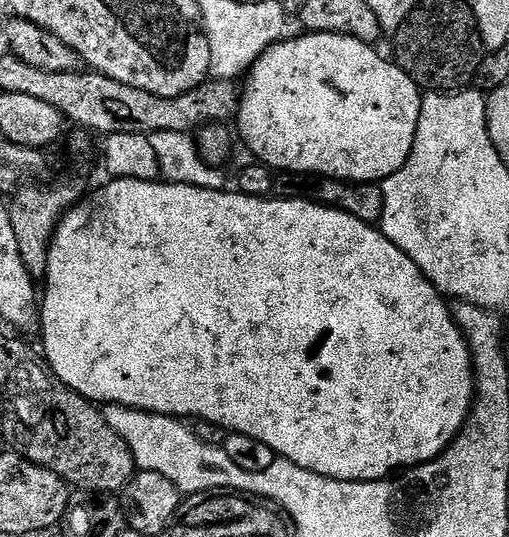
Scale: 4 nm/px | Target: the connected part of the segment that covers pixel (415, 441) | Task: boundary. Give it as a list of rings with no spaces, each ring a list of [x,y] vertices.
[[[112,178],[112,179],[109,179],[109,180],[108,180],[108,181],[107,181],[107,182],[108,182],[108,183],[109,183],[109,184],[104,184],[104,185],[102,185],[102,186],[101,186],[101,188],[100,188],[100,189],[98,189],[98,190],[97,190],[97,192],[96,192],[96,193],[94,193],[94,194],[93,194],[93,196],[92,196],[92,193],[91,193],[91,195],[89,195],[89,196],[88,196],[88,197],[87,197],[87,198],[85,198],[85,199],[83,199],[83,200],[81,200],[81,201],[80,201],[80,203],[79,203],[79,204],[77,204],[77,205],[76,205],[76,207],[75,207],[75,208],[69,208],[69,209],[68,209],[68,211],[67,211],[67,212],[65,212],[65,213],[64,213],[64,216],[63,216],[63,217],[62,217],[62,219],[61,219],[61,220],[60,220],[60,224],[59,224],[59,226],[58,226],[58,227],[56,227],[56,232],[55,232],[55,233],[54,233],[54,234],[53,234],[53,235],[52,235],[52,245],[51,245],[51,246],[50,246],[50,250],[49,250],[49,251],[48,251],[48,265],[47,265],[47,266],[46,266],[46,274],[45,274],[45,275],[44,275],[44,277],[43,277],[43,280],[42,280],[42,303],[41,303],[41,304],[40,304],[40,305],[39,305],[39,308],[38,308],[38,328],[41,328],[41,330],[42,330],[42,331],[44,331],[44,352],[43,352],[43,348],[42,348],[42,356],[43,356],[43,359],[44,359],[44,360],[45,360],[45,361],[46,361],[46,363],[47,363],[47,365],[48,365],[48,367],[49,367],[49,368],[51,368],[51,370],[52,370],[52,375],[54,375],[54,376],[56,376],[56,377],[58,377],[58,379],[60,379],[60,381],[61,381],[61,382],[63,382],[63,384],[65,384],[65,386],[67,386],[67,387],[68,387],[68,388],[69,388],[69,389],[70,389],[70,390],[74,390],[74,391],[75,391],[75,392],[77,392],[77,393],[78,393],[78,394],[82,394],[82,395],[83,395],[83,396],[85,396],[85,398],[86,398],[86,399],[88,399],[88,400],[91,400],[91,401],[92,401],[92,403],[93,403],[93,404],[95,404],[95,405],[97,405],[97,406],[103,406],[103,405],[106,405],[106,404],[121,404],[121,405],[122,405],[122,406],[126,406],[126,407],[127,407],[127,408],[137,408],[137,409],[138,409],[138,410],[142,410],[142,411],[143,411],[143,412],[153,412],[153,413],[154,413],[154,414],[158,414],[158,415],[159,415],[159,416],[174,416],[174,417],[177,417],[177,418],[189,418],[189,417],[188,417],[188,416],[193,416],[193,418],[194,418],[194,419],[193,419],[193,421],[196,421],[196,422],[199,422],[199,421],[202,421],[202,420],[205,420],[205,421],[206,421],[206,422],[214,422],[214,423],[215,423],[215,424],[217,424],[217,425],[218,425],[218,426],[222,426],[222,427],[223,427],[223,428],[224,428],[224,429],[225,429],[225,430],[227,430],[227,432],[229,432],[229,433],[230,433],[230,434],[231,434],[231,433],[233,433],[233,432],[237,432],[237,433],[238,433],[238,434],[246,434],[246,435],[247,435],[247,436],[249,436],[249,437],[250,437],[250,438],[258,438],[258,442],[266,442],[266,446],[270,446],[270,450],[274,450],[274,451],[275,451],[275,452],[276,452],[276,454],[277,454],[277,457],[280,457],[280,458],[283,458],[283,459],[286,459],[286,460],[289,460],[289,461],[290,461],[290,462],[294,462],[294,466],[302,466],[302,470],[310,470],[310,471],[311,471],[311,472],[313,472],[313,473],[314,473],[314,474],[322,474],[322,475],[323,475],[323,476],[325,476],[325,477],[326,477],[326,478],[334,478],[334,479],[335,479],[335,480],[387,480],[387,479],[389,479],[389,477],[391,477],[391,476],[392,476],[392,475],[393,475],[393,474],[396,474],[396,473],[399,473],[399,472],[400,472],[400,471],[401,471],[401,470],[407,470],[407,469],[409,469],[409,468],[415,468],[415,467],[416,467],[416,465],[418,465],[418,464],[425,464],[425,463],[426,463],[426,462],[430,462],[430,461],[431,461],[431,460],[435,460],[435,459],[436,459],[436,457],[438,457],[438,456],[441,456],[441,454],[443,454],[443,452],[444,452],[444,451],[446,451],[446,450],[447,450],[447,449],[448,449],[448,448],[449,448],[449,446],[451,446],[451,444],[452,444],[452,441],[453,441],[453,440],[455,440],[455,439],[456,439],[456,435],[457,435],[457,434],[459,434],[459,433],[460,433],[460,430],[461,430],[461,428],[463,428],[463,427],[464,427],[464,425],[465,425],[465,424],[467,424],[467,422],[468,422],[468,417],[469,417],[469,415],[470,415],[470,413],[471,413],[471,410],[472,410],[472,406],[473,406],[473,403],[474,403],[474,397],[475,397],[475,395],[476,395],[476,382],[475,382],[475,379],[474,379],[474,369],[473,369],[473,366],[472,366],[472,352],[471,352],[471,350],[470,350],[470,349],[469,349],[469,348],[468,348],[468,342],[467,342],[467,339],[466,339],[466,337],[465,337],[465,335],[464,335],[464,333],[463,333],[463,332],[461,332],[461,331],[460,331],[460,327],[458,327],[458,325],[456,325],[456,323],[455,323],[455,322],[454,322],[454,318],[453,318],[453,317],[452,317],[452,310],[451,310],[451,307],[450,307],[450,304],[449,304],[449,301],[448,301],[448,300],[447,300],[447,299],[445,299],[445,297],[443,297],[443,296],[441,296],[441,295],[440,295],[440,291],[438,291],[438,290],[437,290],[437,288],[436,288],[436,287],[435,287],[435,286],[433,286],[433,284],[432,284],[432,283],[430,283],[430,282],[429,282],[429,280],[428,280],[428,279],[426,279],[426,278],[425,278],[425,276],[424,276],[424,275],[423,275],[423,274],[422,274],[422,270],[418,270],[418,266],[414,266],[414,262],[413,262],[413,261],[412,261],[412,260],[411,260],[411,258],[410,258],[410,257],[409,257],[409,256],[407,256],[407,255],[406,255],[406,254],[402,254],[402,250],[398,250],[398,246],[394,246],[394,242],[390,242],[390,238],[386,238],[386,237],[385,237],[385,236],[384,236],[384,235],[382,235],[382,234],[381,234],[381,233],[380,233],[380,229],[379,229],[379,227],[376,227],[376,226],[373,226],[373,225],[370,225],[370,224],[367,224],[367,223],[366,223],[366,222],[362,222],[362,221],[361,221],[361,220],[359,220],[359,219],[358,219],[358,218],[354,218],[354,217],[353,217],[353,216],[351,216],[351,215],[350,215],[350,214],[346,214],[346,213],[345,213],[345,212],[343,212],[343,211],[342,211],[342,210],[338,210],[338,209],[337,209],[337,208],[330,208],[330,207],[328,207],[328,205],[326,205],[326,204],[322,204],[322,203],[319,203],[319,202],[313,202],[313,201],[312,201],[312,200],[311,200],[311,199],[308,199],[308,198],[297,198],[297,199],[295,199],[295,200],[281,200],[281,199],[279,199],[279,198],[261,198],[261,197],[258,197],[258,196],[245,196],[245,195],[244,195],[244,193],[243,193],[243,192],[241,192],[241,191],[239,191],[239,190],[231,190],[231,191],[232,191],[232,192],[228,192],[228,191],[229,191],[229,190],[221,190],[221,189],[202,189],[202,188],[199,188],[199,187],[198,187],[198,186],[194,186],[194,185],[184,185],[184,184],[173,184],[173,183],[167,183],[167,182],[161,182],[161,181],[160,181],[160,180],[139,180],[139,179],[138,179],[138,178]]]

